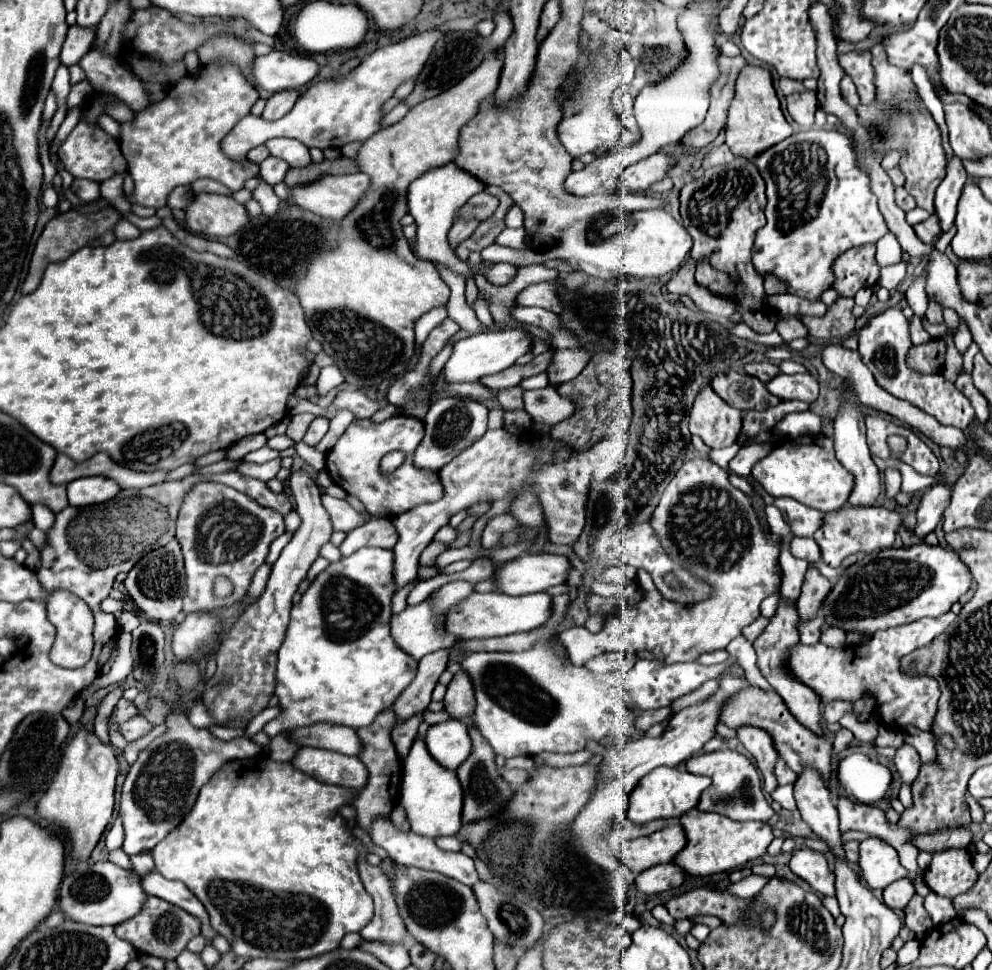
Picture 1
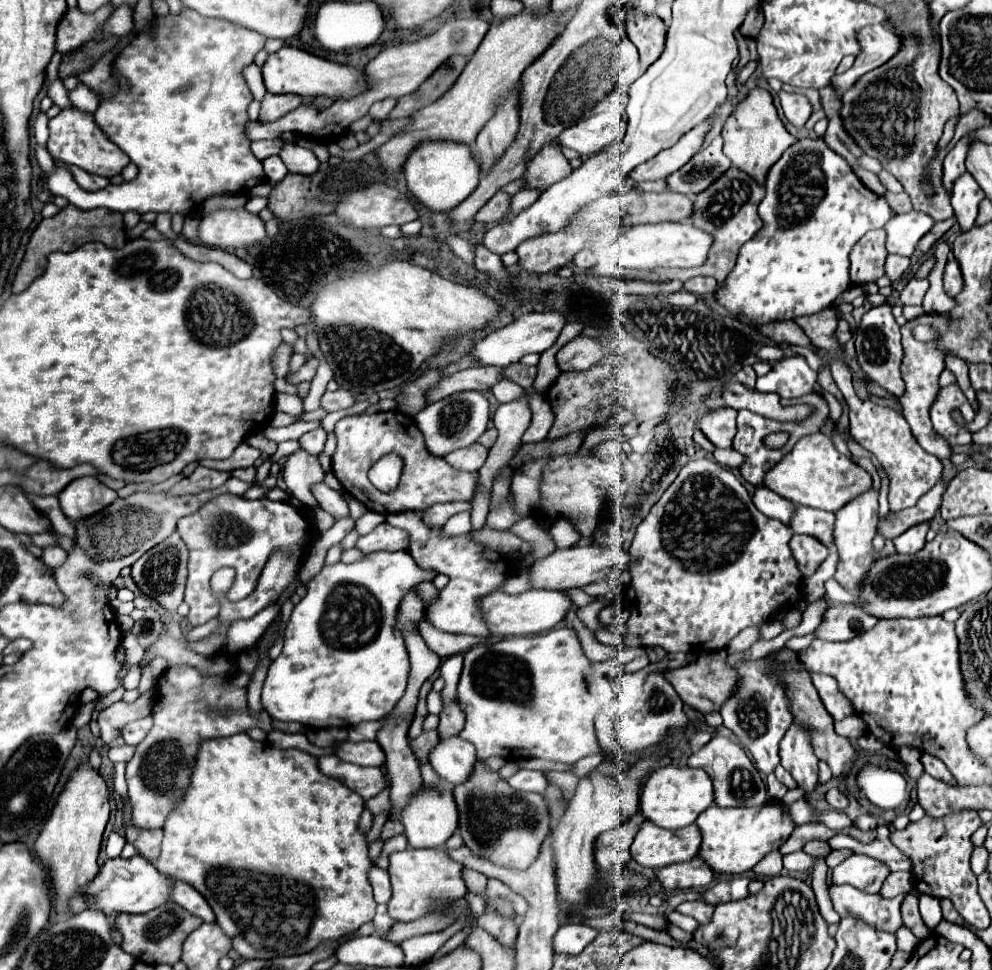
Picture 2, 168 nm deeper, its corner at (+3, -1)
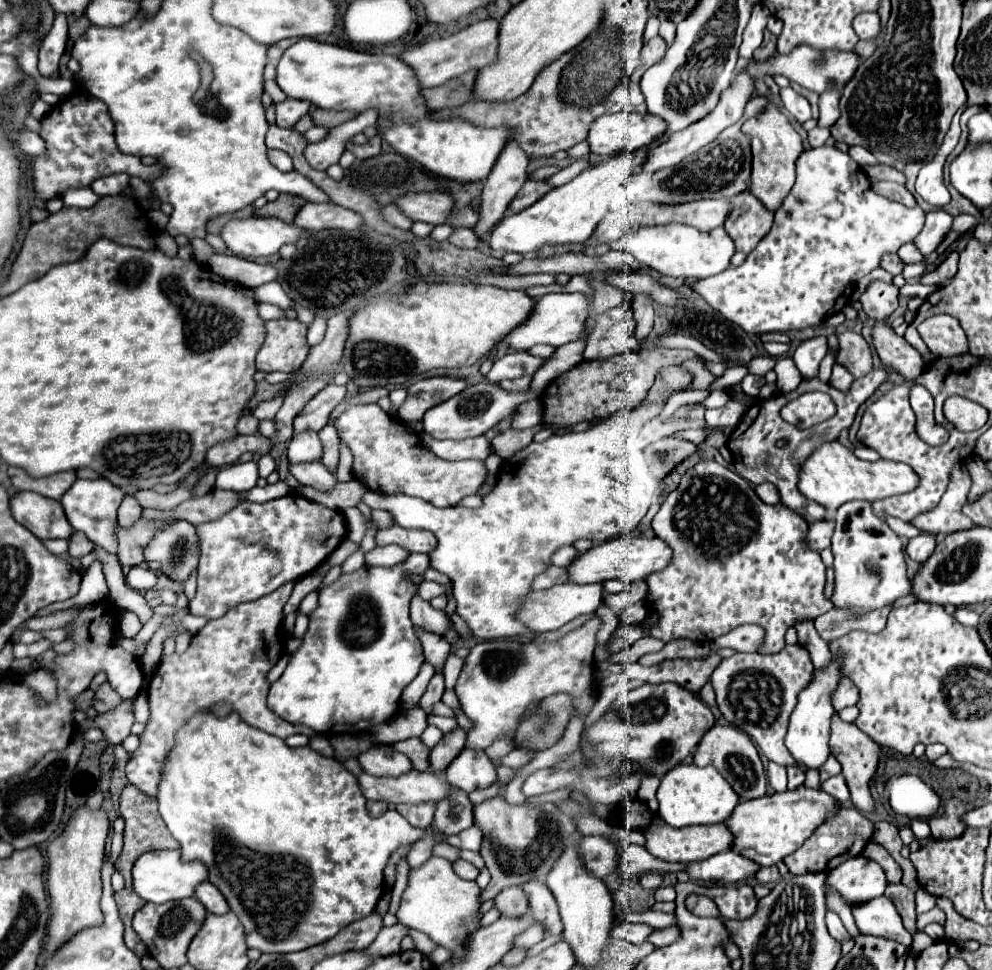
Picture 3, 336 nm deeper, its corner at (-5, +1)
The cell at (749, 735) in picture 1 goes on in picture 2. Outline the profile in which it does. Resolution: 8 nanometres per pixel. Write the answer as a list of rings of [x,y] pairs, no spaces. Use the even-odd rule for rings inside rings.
[[[767,655],[757,661],[739,661],[733,665],[733,669],[737,673],[737,689],[721,705],[719,713],[723,717],[723,725],[733,731],[733,735],[745,749],[749,749],[757,763],[757,769],[769,775],[779,765],[777,747],[781,741],[781,733],[785,733],[793,723],[783,665]]]

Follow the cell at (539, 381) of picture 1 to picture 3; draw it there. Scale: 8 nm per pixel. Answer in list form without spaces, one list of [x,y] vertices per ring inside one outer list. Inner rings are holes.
[[[507,353],[505,357],[497,359],[487,373],[487,379],[493,383],[499,383],[503,379],[517,379],[525,375],[533,375],[541,367],[543,359],[533,357],[531,353]]]

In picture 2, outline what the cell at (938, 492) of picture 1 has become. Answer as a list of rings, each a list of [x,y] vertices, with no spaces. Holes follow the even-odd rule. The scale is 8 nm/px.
[[[929,523],[911,527],[911,529],[905,531],[903,535],[895,537],[893,543],[895,543],[897,553],[901,553],[901,555],[913,555],[913,553],[921,551],[921,549],[925,547],[925,535],[927,535],[927,529],[929,529]]]

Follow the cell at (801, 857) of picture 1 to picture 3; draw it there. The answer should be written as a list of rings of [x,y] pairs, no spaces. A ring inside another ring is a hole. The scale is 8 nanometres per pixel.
[[[875,897],[873,901],[865,901],[865,905],[853,905],[851,907],[855,925],[861,933],[869,935],[881,935],[895,939],[903,945],[911,945],[911,933],[903,927],[901,915],[897,913],[893,901],[889,897]]]

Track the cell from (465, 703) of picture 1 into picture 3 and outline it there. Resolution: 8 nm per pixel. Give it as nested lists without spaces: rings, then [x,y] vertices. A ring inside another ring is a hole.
[[[461,727],[447,731],[443,735],[443,739],[431,749],[431,755],[429,755],[433,771],[443,771],[453,761],[453,757],[461,753],[461,749],[465,747],[465,735],[467,733]]]

